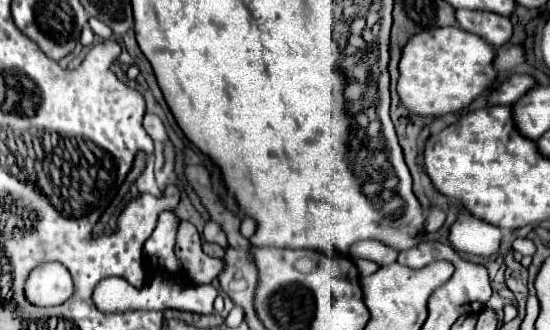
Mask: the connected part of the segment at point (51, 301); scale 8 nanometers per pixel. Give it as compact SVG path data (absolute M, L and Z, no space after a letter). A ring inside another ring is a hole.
M42 264L30 272L26 280L26 298L38 306L58 306L64 304L74 294L74 282L70 272L58 264Z

